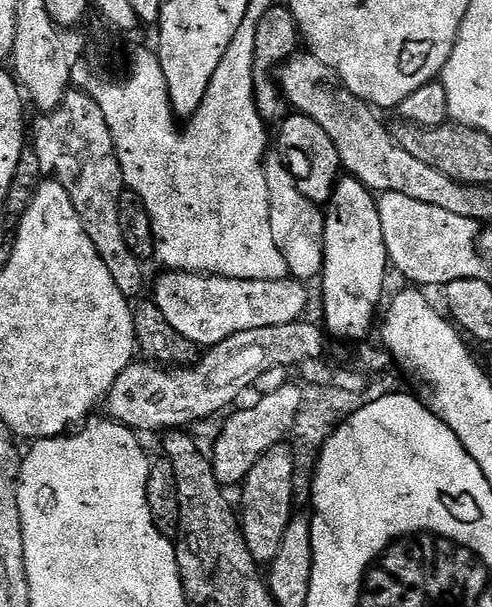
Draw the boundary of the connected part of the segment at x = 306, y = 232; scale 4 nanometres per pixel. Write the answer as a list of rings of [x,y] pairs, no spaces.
[[[276,153],[264,157],[266,189],[270,189],[270,230],[274,233],[274,245],[286,257],[286,271],[291,278],[309,281],[324,270],[324,211],[312,203],[296,188],[296,179]]]

